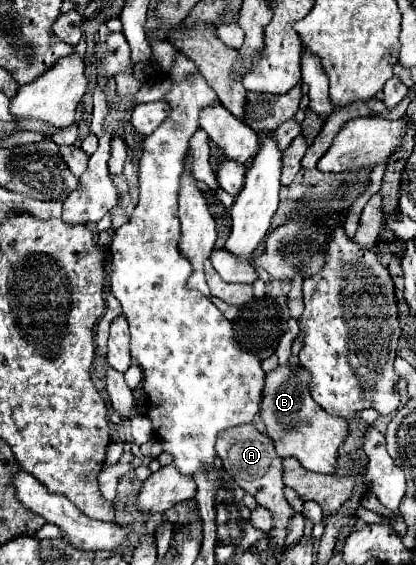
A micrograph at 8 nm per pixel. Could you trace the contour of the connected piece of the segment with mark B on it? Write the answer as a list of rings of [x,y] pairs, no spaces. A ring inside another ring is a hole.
[[[301,365],[297,369],[277,367],[265,377],[265,391],[261,401],[261,419],[267,435],[273,439],[281,457],[297,457],[299,463],[317,473],[335,473],[339,461],[339,445],[349,435],[349,425],[341,417],[327,415],[309,393],[309,373]]]

